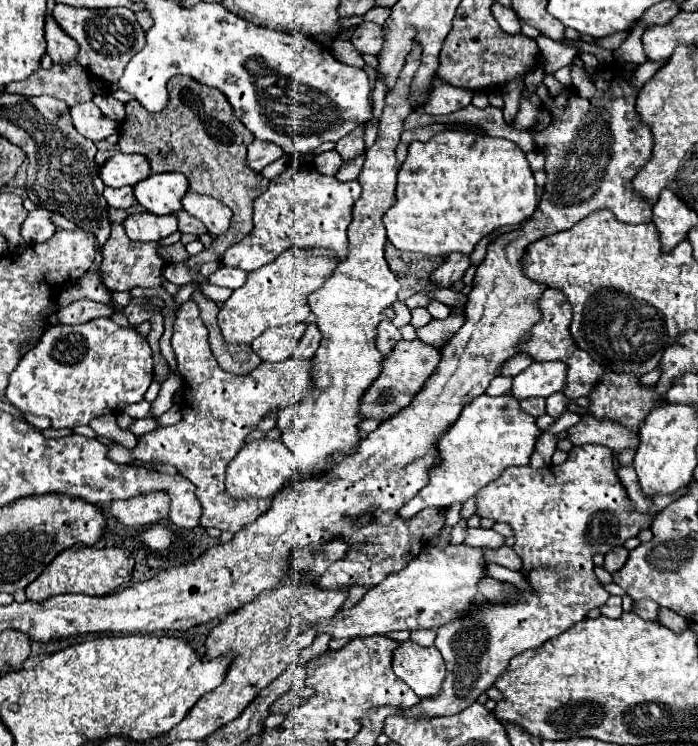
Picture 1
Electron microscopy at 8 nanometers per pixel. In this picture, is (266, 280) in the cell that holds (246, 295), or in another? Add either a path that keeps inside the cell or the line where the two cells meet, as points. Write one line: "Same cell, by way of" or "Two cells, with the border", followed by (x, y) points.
Same cell, by way of (252, 282)

